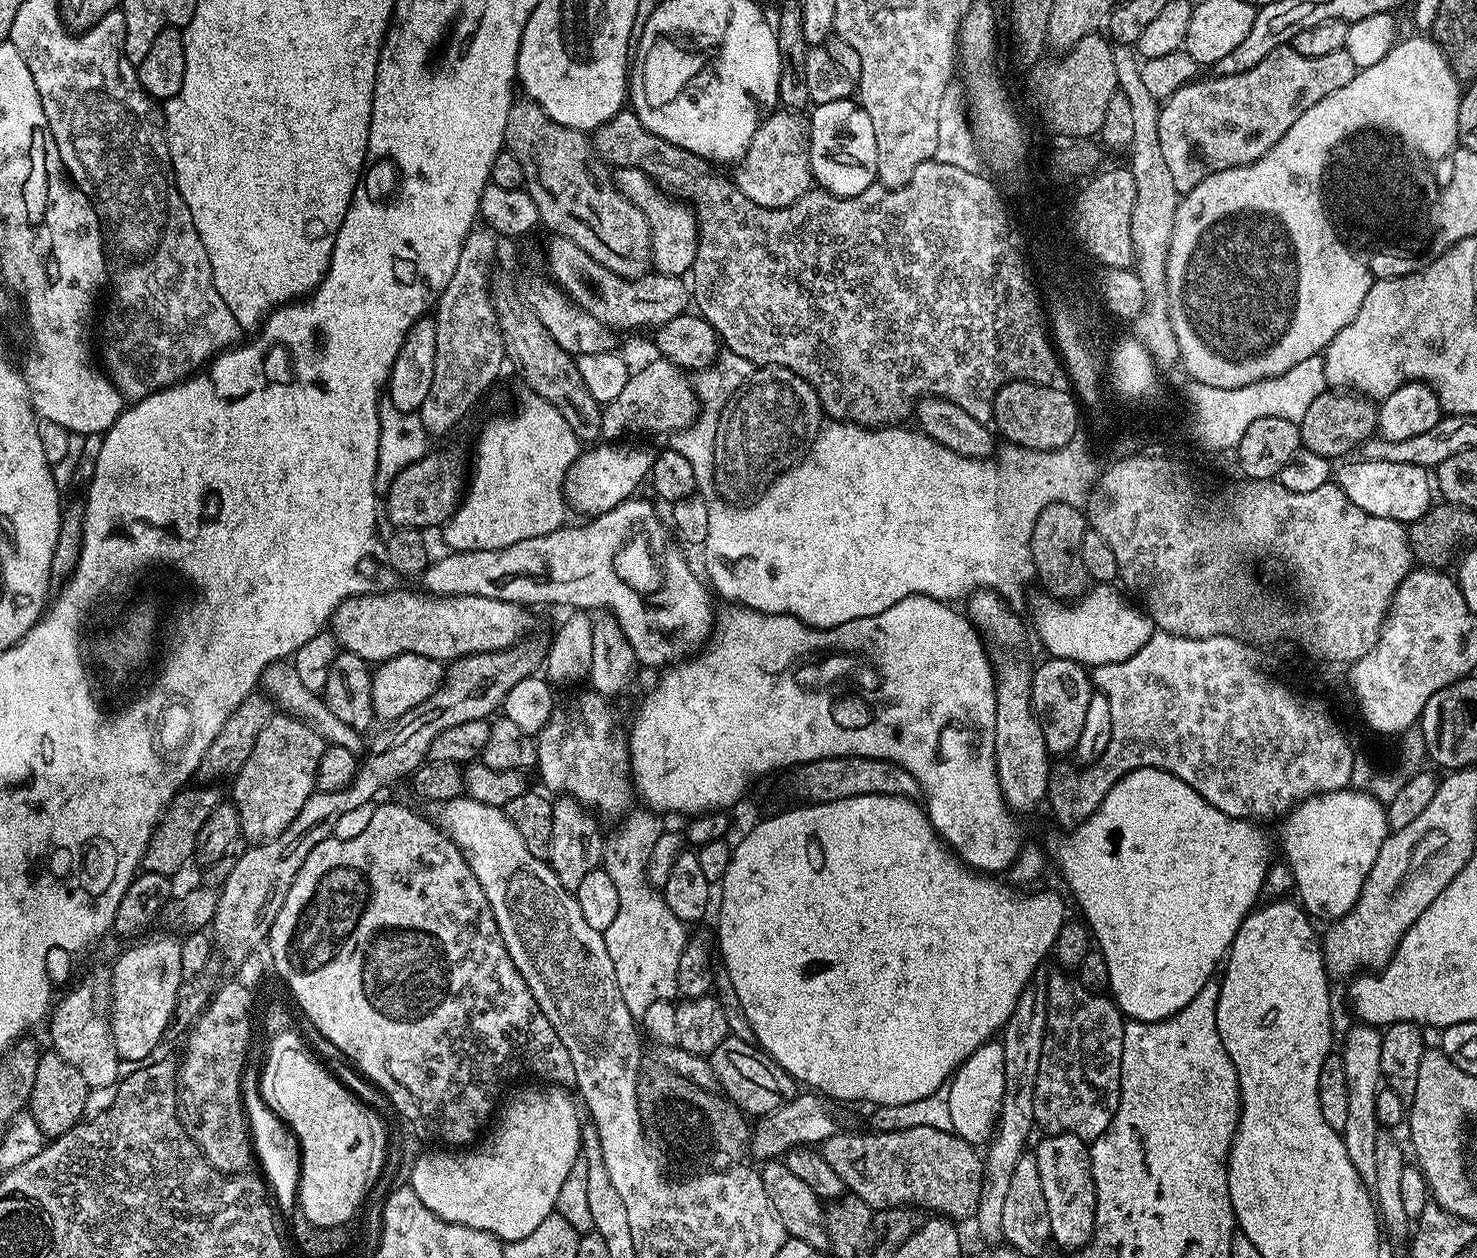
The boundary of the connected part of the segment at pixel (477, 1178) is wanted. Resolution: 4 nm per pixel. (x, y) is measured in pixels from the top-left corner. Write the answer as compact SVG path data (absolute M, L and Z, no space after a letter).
M540 1082L537 1085L537 1088L524 1088L521 1092L514 1093L509 1098L508 1105L499 1109L491 1125L492 1133L490 1128L487 1135L471 1150L424 1152L413 1162L410 1187L422 1206L426 1206L426 1210L451 1224L488 1232L501 1242L521 1240L526 1238L526 1234L534 1234L534 1230L542 1226L545 1218L555 1213L558 1190L562 1190L566 1174L570 1174L574 1162L580 1156L582 1116L581 1113L576 1113L577 1101L567 1087L551 1082Z

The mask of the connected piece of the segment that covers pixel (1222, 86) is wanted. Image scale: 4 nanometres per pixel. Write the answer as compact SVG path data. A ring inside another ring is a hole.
M1291 46L1276 48L1266 54L1256 66L1245 72L1216 74L1213 80L1197 78L1191 84L1182 86L1169 100L1159 105L1158 139L1162 146L1163 157L1174 178L1174 186L1180 194L1194 190L1203 180L1224 170L1235 170L1238 166L1253 164L1260 160L1278 141L1326 94L1334 94L1334 90L1342 90L1346 82L1356 77L1358 69L1354 66L1354 58L1346 51L1334 54L1321 54L1310 57L1300 54Z

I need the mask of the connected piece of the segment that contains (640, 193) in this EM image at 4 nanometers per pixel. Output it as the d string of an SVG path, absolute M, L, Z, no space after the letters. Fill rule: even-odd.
M617 168L614 179L621 194L630 198L630 202L634 202L634 206L638 206L638 210L642 210L642 214L646 214L650 222L655 271L662 276L678 277L691 273L700 241L700 225L697 223L695 211L683 199L665 191L659 183L652 180L642 170Z

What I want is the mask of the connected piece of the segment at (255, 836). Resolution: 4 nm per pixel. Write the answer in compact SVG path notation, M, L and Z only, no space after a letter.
M276 714L270 722L266 722L262 734L258 734L258 742L254 742L254 750L250 750L250 758L246 758L240 771L235 773L236 785L233 786L230 796L231 803L235 804L240 815L243 835L249 836L249 841L272 840L288 829L298 816L298 810L306 806L306 802L316 789L316 770L325 747L325 741L314 728L294 715Z

